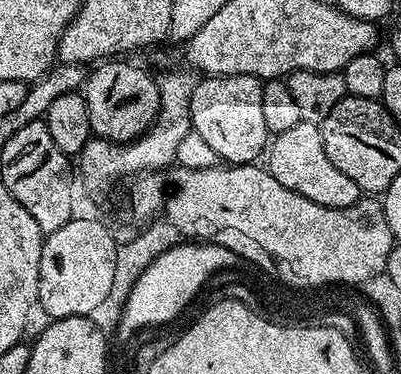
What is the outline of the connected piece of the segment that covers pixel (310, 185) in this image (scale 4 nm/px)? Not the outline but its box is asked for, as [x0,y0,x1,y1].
[267,121,362,209]

